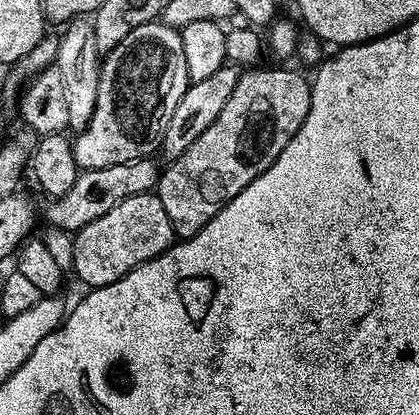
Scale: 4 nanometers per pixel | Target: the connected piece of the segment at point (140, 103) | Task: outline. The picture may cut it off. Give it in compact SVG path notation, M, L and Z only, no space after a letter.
M160 21L144 23L101 61L99 91L91 121L72 136L73 157L81 171L107 169L111 165L136 164L136 159L158 150L171 113L189 87L187 57L183 57L180 30Z

